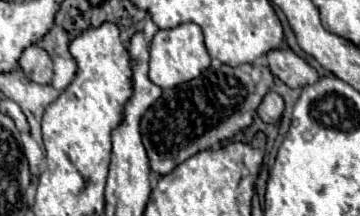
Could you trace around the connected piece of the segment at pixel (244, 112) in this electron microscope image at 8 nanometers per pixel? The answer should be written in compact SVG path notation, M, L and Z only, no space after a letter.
M216 62L198 78L164 90L140 122L142 144L148 154L150 170L158 176L170 174L190 156L218 148L224 140L230 140L236 132L248 128L264 92L268 92L272 84L274 76L264 64L240 64L232 68Z

